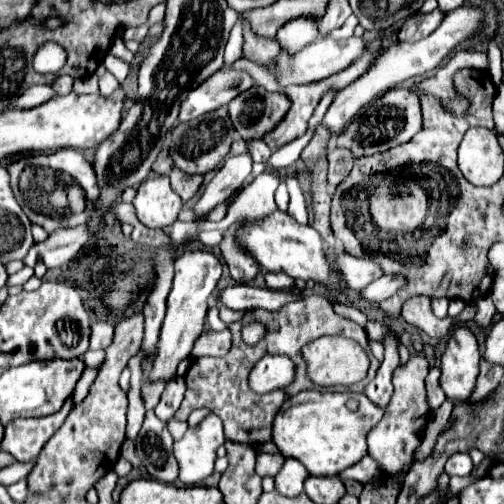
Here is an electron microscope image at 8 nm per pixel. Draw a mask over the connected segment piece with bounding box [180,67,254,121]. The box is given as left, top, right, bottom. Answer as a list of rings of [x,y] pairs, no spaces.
[[[222,67],[188,95],[180,111],[180,121],[190,121],[204,113],[212,113],[252,87],[254,79],[248,71]]]

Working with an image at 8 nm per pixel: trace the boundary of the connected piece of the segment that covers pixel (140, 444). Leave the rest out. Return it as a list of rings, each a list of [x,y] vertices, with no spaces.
[[[146,411],[144,425],[136,437],[136,453],[148,473],[162,483],[178,481],[178,461],[172,453],[172,435],[164,421],[156,417],[154,411]]]

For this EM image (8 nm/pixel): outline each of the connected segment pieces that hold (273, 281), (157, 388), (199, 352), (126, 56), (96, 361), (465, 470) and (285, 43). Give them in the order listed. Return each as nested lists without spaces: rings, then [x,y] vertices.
[[[266,273],[266,285],[270,289],[292,289],[294,279],[284,273]]]
[[[148,381],[144,383],[144,387],[142,387],[142,393],[144,393],[144,405],[146,405],[146,409],[154,409],[154,405],[158,403],[158,399],[160,399],[160,393],[164,391],[164,383],[150,383],[148,385]]]
[[[212,331],[212,333],[202,333],[200,339],[196,341],[194,349],[192,349],[192,357],[224,357],[230,349],[230,331]]]
[[[120,37],[112,41],[112,45],[110,45],[108,51],[110,51],[114,57],[118,57],[118,59],[122,59],[122,61],[126,61],[126,63],[132,63],[132,59],[134,59],[134,55],[124,47],[124,43],[122,43]]]
[[[88,350],[82,357],[86,366],[100,365],[105,358],[105,352],[102,350]]]
[[[454,453],[448,459],[448,465],[444,467],[448,475],[468,475],[472,471],[472,461],[468,453]]]
[[[300,17],[300,21],[288,21],[288,25],[276,31],[276,41],[284,53],[296,53],[296,49],[304,49],[304,45],[310,45],[318,39],[320,31],[316,17]]]

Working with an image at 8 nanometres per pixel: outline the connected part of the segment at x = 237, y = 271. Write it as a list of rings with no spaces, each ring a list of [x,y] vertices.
[[[238,223],[230,225],[230,229],[226,231],[226,237],[220,243],[220,251],[222,251],[232,279],[238,283],[248,283],[258,275],[261,269],[250,255],[246,255],[246,251],[240,251],[238,244],[234,243],[236,227]]]

